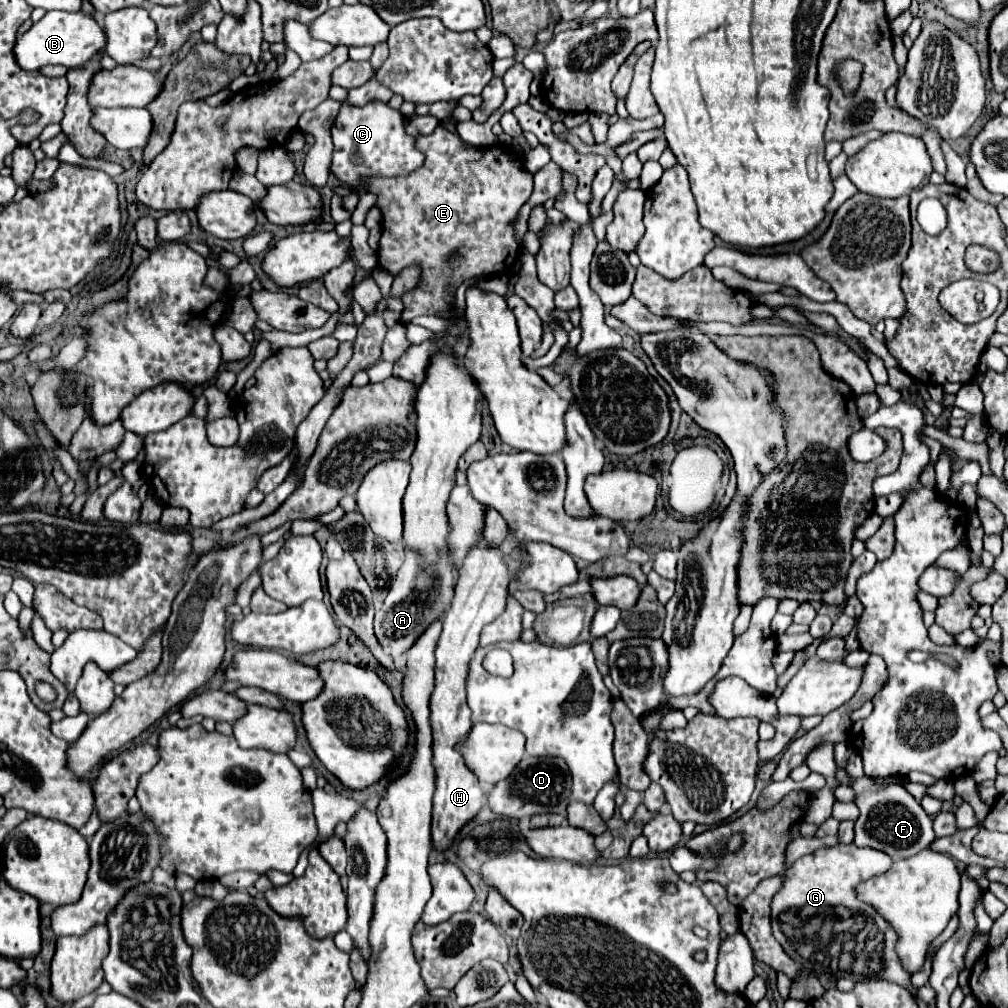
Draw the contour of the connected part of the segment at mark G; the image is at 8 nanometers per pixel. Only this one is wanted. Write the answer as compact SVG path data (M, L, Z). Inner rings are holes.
M854 843L850 845L836 845L836 847L826 847L818 849L794 863L790 871L784 871L786 883L782 885L782 891L774 895L772 899L772 933L778 939L778 943L784 947L784 951L800 963L808 971L824 973L832 979L842 979L842 977L852 977L852 979L886 979L892 983L902 985L908 989L914 997L918 993L918 987L912 985L910 973L904 969L904 965L898 959L896 953L896 941L898 933L888 925L888 921L876 911L872 905L864 905L858 901L854 887L874 875L880 875L892 867L890 855L882 851L874 851L870 847L856 847Z

